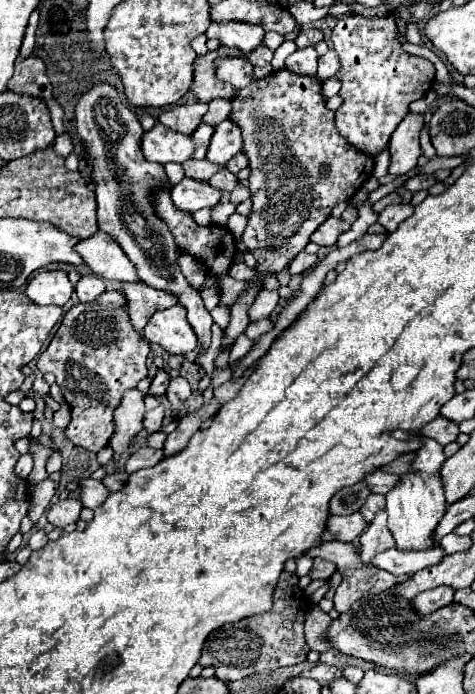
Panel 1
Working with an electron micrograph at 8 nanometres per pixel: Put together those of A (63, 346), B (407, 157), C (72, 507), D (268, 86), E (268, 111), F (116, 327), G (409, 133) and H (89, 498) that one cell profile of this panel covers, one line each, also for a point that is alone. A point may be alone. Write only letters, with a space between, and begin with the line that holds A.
A F
B G
C
D E
H

